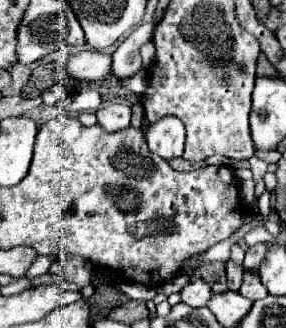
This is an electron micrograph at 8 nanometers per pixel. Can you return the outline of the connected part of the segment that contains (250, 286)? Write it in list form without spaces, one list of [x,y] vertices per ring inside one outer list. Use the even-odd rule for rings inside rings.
[[[244,272],[244,282],[242,282],[242,286],[240,286],[238,292],[244,298],[252,300],[252,302],[256,302],[258,298],[266,298],[268,296],[268,290],[264,288],[264,284],[260,282],[260,278],[258,278],[256,272]]]

